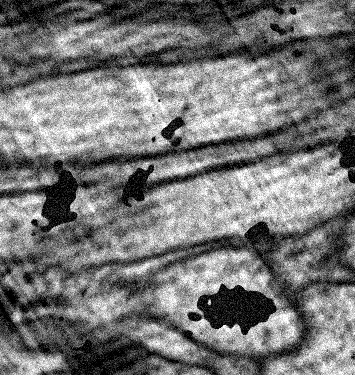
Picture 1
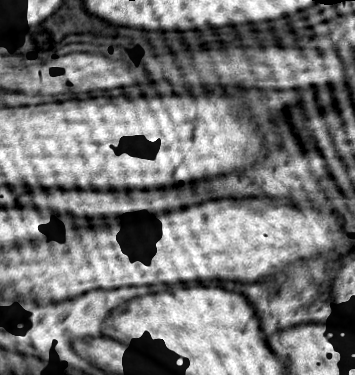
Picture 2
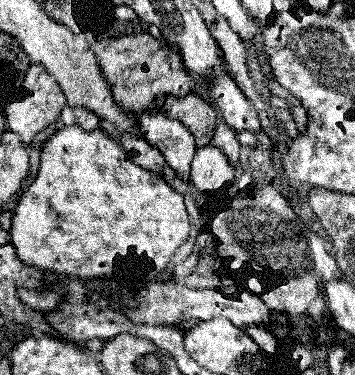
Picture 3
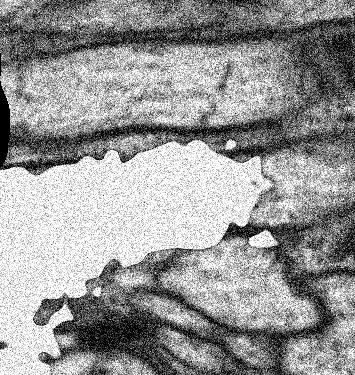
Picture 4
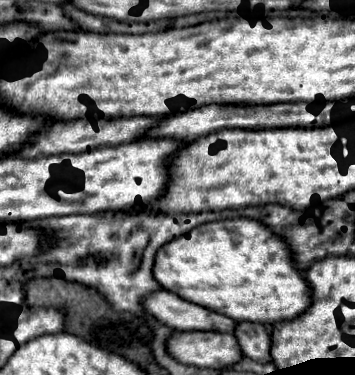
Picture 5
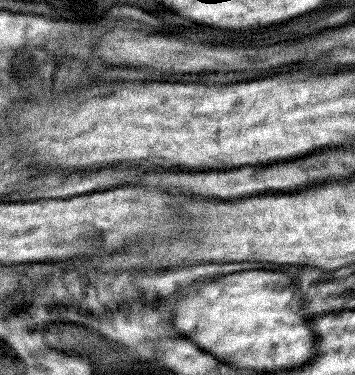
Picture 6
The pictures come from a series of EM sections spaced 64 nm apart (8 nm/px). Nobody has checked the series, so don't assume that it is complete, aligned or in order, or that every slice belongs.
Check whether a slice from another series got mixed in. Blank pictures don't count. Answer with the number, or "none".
3

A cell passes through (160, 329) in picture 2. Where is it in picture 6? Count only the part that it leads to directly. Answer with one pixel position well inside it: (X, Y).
(248, 314)

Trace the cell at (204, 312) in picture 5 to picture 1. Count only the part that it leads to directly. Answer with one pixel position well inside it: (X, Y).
(163, 342)

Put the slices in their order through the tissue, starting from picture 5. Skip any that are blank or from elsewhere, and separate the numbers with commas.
5, 6, 1, 4, 2

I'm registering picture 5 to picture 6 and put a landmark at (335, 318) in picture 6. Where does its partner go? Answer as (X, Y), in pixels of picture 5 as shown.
(322, 265)

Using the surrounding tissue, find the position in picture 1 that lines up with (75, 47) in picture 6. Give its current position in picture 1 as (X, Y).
(32, 47)

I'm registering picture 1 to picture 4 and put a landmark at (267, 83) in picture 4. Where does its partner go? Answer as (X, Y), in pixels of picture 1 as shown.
(239, 101)

